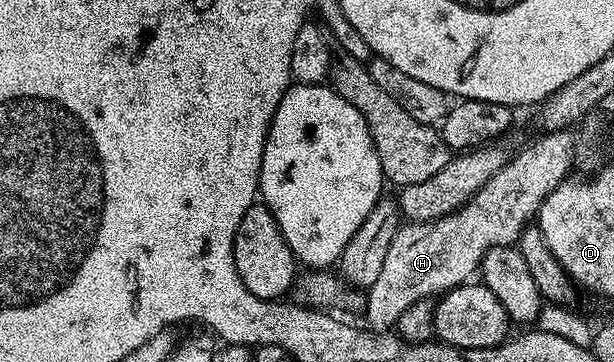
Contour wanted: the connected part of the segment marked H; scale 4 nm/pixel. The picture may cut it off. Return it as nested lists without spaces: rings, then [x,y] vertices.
[[[562,130],[560,132],[544,132],[538,135],[538,140],[533,140],[526,146],[522,152],[517,152],[506,159],[505,164],[499,170],[499,174],[495,174],[495,178],[491,178],[483,185],[478,192],[467,201],[459,210],[455,210],[451,214],[447,214],[438,220],[423,220],[420,222],[405,222],[397,229],[395,238],[391,238],[391,246],[387,249],[387,258],[383,258],[383,270],[379,270],[379,278],[375,278],[375,282],[367,290],[369,296],[365,300],[365,320],[364,323],[373,330],[389,330],[394,327],[399,318],[399,314],[403,314],[403,310],[407,310],[407,306],[415,306],[415,302],[427,300],[430,298],[440,297],[451,288],[457,288],[463,283],[472,281],[475,273],[480,269],[481,260],[487,254],[487,250],[491,250],[495,246],[513,246],[516,245],[518,238],[524,228],[530,227],[531,221],[536,217],[538,210],[541,208],[542,202],[547,198],[547,194],[551,194],[551,190],[555,190],[555,186],[559,186],[570,175],[569,167],[575,164],[575,149],[577,146],[577,137],[572,131]]]

